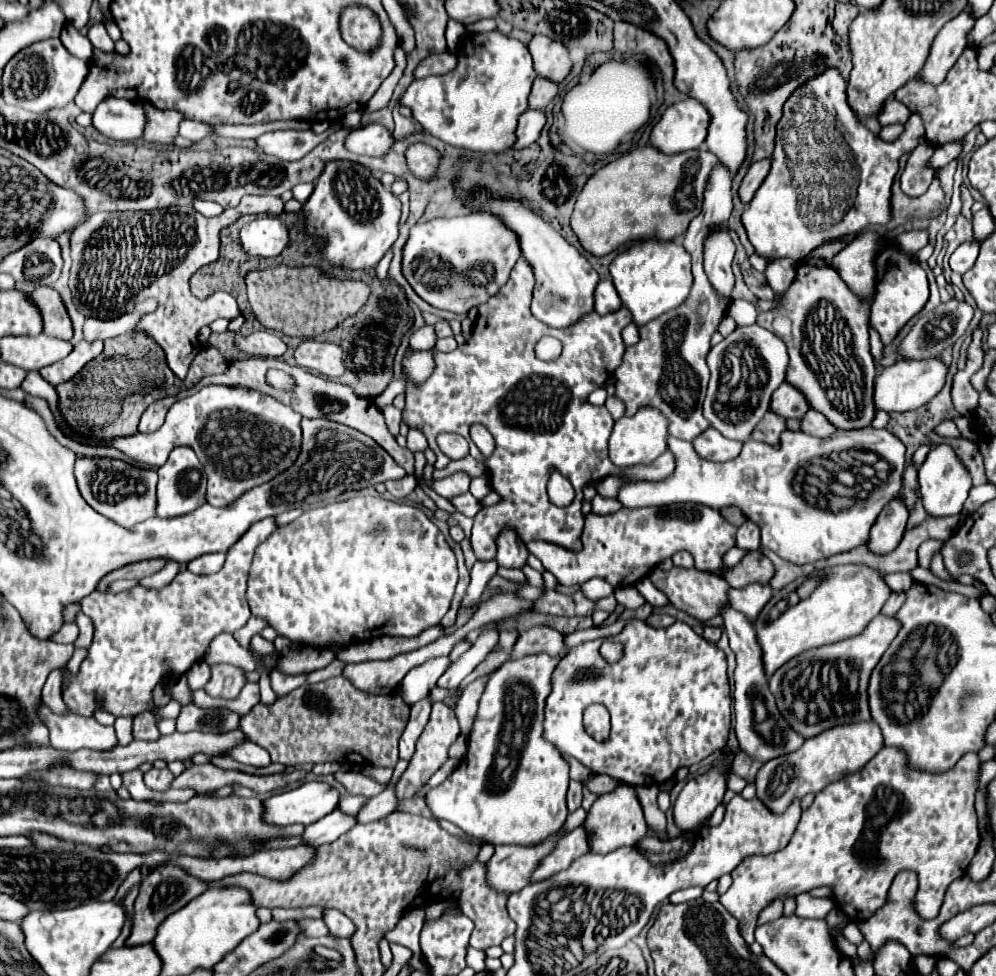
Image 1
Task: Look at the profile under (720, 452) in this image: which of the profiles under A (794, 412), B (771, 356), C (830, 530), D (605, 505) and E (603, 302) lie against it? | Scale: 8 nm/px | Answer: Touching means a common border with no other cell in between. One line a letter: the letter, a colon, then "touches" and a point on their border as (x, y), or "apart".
A: apart
B: touches (726, 436)
C: touches (715, 461)
D: apart
E: apart

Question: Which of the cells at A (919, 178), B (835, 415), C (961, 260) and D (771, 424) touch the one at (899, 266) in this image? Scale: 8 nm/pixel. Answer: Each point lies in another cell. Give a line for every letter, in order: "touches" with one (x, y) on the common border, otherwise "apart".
A: apart
B: touches (870, 313)
C: apart
D: apart

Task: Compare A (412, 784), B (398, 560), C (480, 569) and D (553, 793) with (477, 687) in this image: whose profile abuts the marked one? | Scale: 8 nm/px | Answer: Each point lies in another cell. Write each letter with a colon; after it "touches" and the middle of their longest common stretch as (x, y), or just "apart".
A: touches (458, 721)
B: apart
C: apart
D: touches (477, 706)

